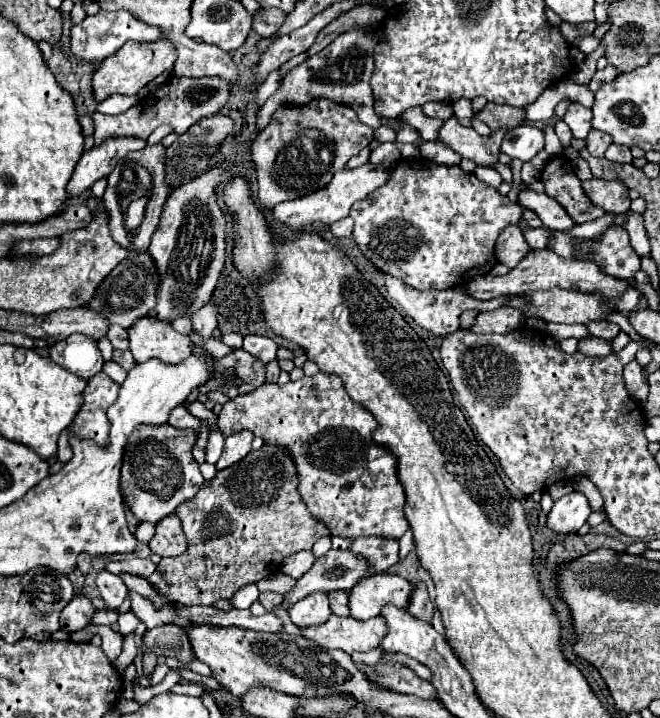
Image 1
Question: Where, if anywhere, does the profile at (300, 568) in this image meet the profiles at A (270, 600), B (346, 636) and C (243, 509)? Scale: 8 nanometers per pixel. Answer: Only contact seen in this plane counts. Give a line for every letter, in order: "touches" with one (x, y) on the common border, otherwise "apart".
A: apart
B: apart
C: touches (292, 553)

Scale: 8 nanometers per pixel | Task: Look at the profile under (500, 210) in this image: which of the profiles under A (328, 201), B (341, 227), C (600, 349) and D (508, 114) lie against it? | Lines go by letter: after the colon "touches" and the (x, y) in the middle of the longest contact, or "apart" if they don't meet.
A: touches (373, 191)
B: touches (353, 225)
C: apart
D: apart

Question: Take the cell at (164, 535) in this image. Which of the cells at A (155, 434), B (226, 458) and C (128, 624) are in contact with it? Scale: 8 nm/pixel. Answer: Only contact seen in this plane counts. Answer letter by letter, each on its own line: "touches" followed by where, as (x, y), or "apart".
A: touches (165, 517)
B: apart
C: apart

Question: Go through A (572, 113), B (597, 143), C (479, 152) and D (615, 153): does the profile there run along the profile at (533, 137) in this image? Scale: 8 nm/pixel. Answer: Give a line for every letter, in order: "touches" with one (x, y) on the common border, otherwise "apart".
A: apart
B: apart
C: touches (503, 140)
D: apart

